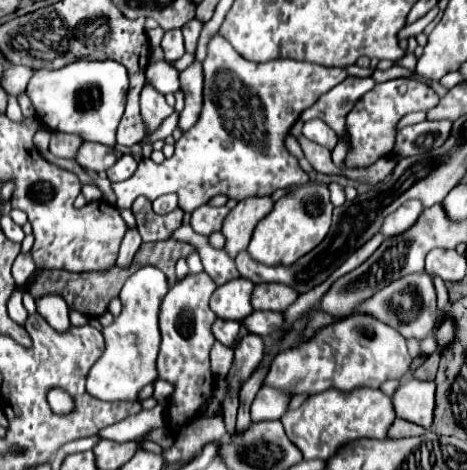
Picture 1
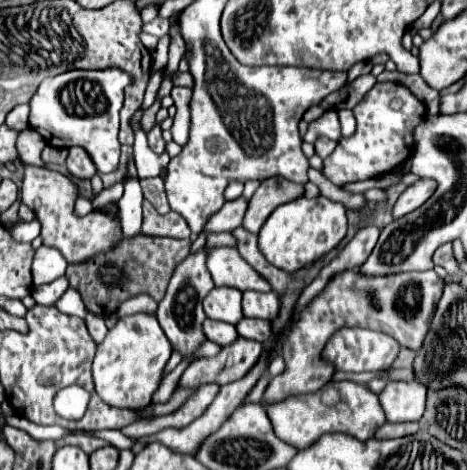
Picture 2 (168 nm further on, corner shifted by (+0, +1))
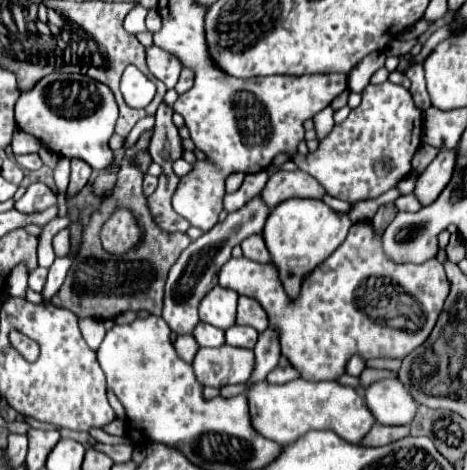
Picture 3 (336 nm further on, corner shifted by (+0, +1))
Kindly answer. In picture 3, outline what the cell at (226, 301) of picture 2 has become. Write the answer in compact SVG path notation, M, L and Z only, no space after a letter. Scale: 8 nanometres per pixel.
M215 286L199 304L199 318L201 322L213 324L221 330L227 330L235 324L235 308L237 308L239 294L235 290Z

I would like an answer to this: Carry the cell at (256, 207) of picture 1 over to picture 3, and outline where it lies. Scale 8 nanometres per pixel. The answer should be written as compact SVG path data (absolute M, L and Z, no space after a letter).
M279 170L269 176L269 182L261 192L261 200L269 208L275 208L279 202L289 198L321 198L323 194L325 194L325 188L319 186L313 176L301 170L295 170L295 172Z

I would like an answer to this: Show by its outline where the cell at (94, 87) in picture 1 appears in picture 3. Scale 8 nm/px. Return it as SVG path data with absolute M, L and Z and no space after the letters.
M49 74L15 104L15 120L23 132L39 138L55 154L85 160L93 170L107 170L113 162L109 138L117 116L119 108L109 86L83 74Z

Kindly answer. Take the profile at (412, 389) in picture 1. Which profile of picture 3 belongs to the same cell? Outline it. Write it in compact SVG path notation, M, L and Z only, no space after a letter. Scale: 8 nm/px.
M395 378L367 386L365 400L379 424L409 424L419 406Z

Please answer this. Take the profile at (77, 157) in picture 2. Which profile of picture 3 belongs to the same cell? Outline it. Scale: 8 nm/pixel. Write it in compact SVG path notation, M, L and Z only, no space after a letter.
M79 158L71 160L71 182L67 188L67 196L75 196L87 182L91 176L91 166L87 162L81 162Z

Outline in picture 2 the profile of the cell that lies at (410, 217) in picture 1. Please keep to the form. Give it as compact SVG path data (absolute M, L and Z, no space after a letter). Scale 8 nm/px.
M421 178L417 182L413 182L397 200L395 208L393 208L393 216L395 218L401 218L413 210L417 210L419 206L423 206L427 202L427 198L433 196L437 188L437 182L431 180L431 178Z

